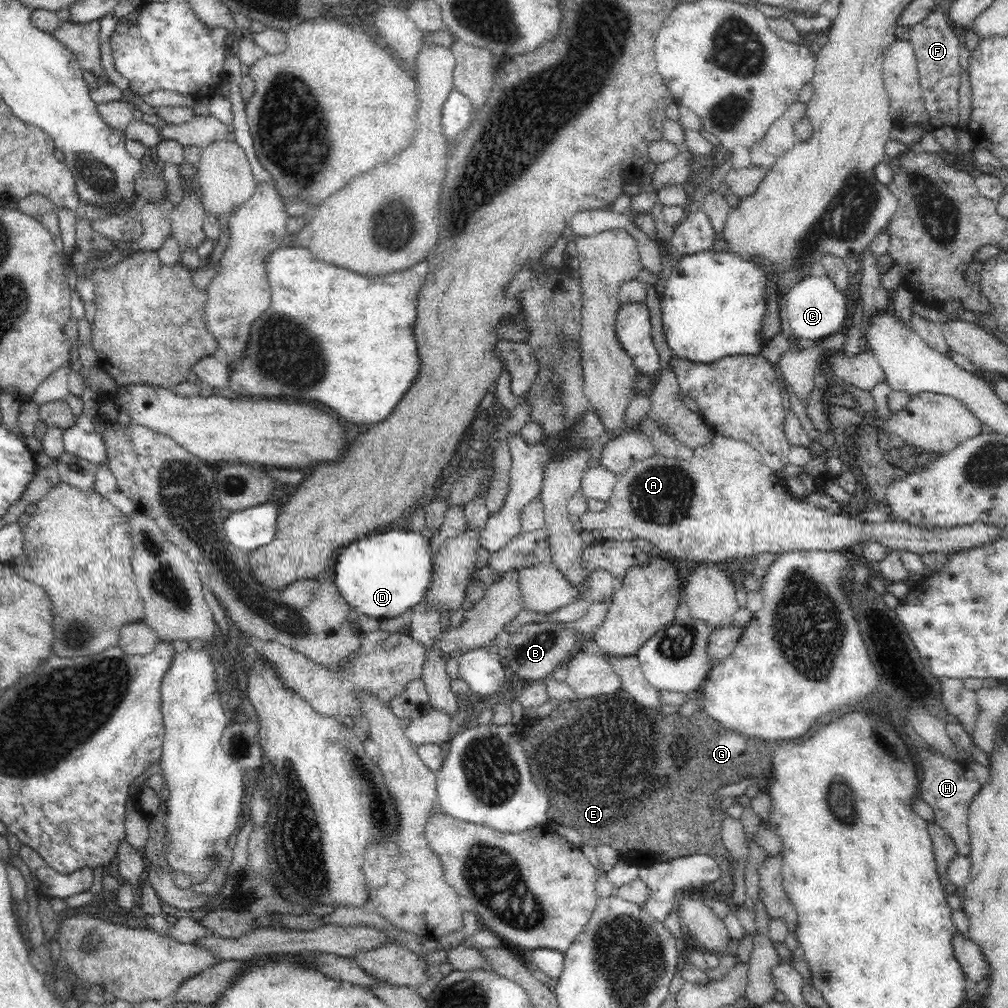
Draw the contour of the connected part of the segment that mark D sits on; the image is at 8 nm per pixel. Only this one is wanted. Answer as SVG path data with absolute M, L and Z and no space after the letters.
M385 529L344 547L334 564L334 586L359 615L387 621L407 615L425 598L431 581L430 535L426 529Z

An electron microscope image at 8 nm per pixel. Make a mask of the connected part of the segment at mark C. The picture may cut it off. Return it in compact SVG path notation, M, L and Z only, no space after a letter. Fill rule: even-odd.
M810 275L804 279L788 292L786 316L788 316L794 337L820 341L840 331L844 326L846 302L844 295L837 291L827 275L821 277Z

